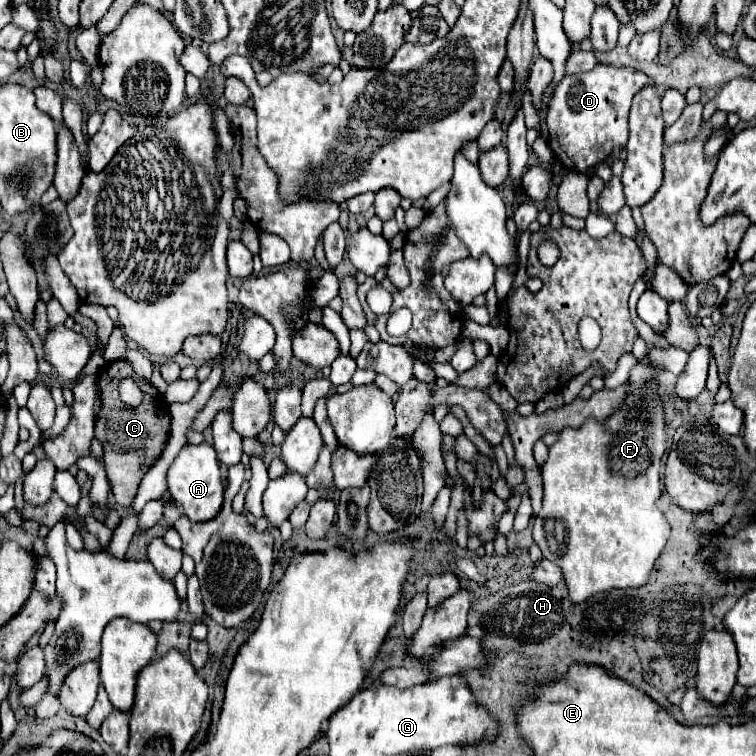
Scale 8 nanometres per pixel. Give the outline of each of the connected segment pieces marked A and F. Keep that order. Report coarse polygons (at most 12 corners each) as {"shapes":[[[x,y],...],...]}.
{"shapes":[[[186,442],[166,472],[192,522],[222,508],[222,472],[208,442]],[[642,336],[634,392],[564,428],[534,542],[572,602],[644,586],[664,412]]]}

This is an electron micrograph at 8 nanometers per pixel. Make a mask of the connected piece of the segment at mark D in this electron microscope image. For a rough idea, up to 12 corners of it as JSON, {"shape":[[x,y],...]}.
{"shape":[[598,64],[566,76],[548,146],[590,172],[628,140],[634,94],[650,78]]}

